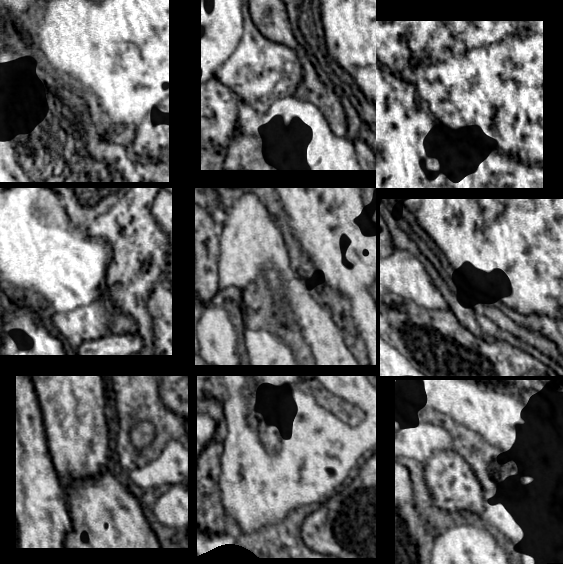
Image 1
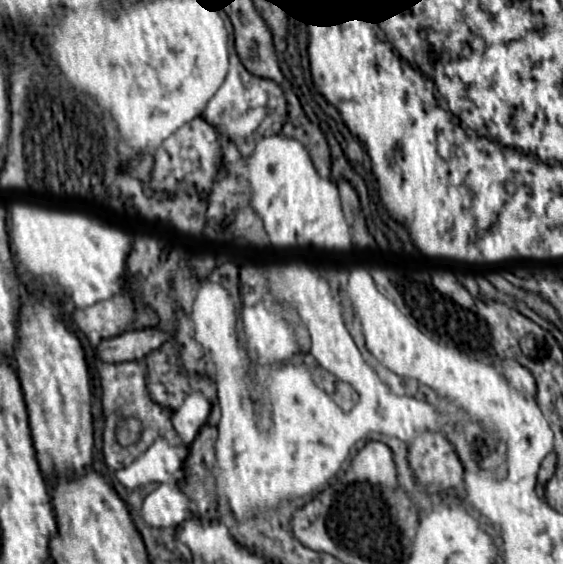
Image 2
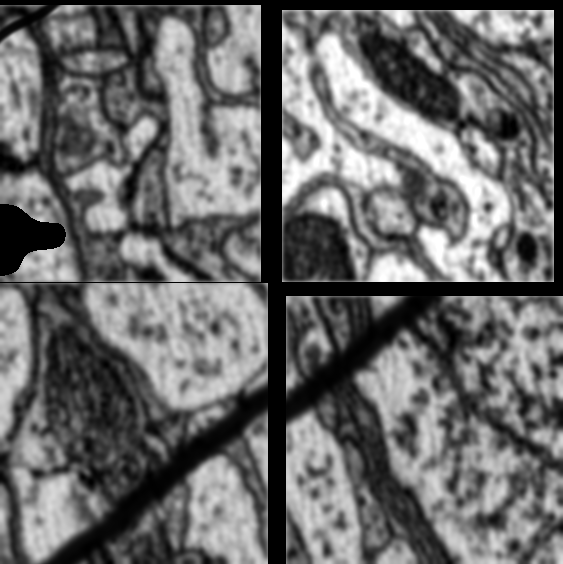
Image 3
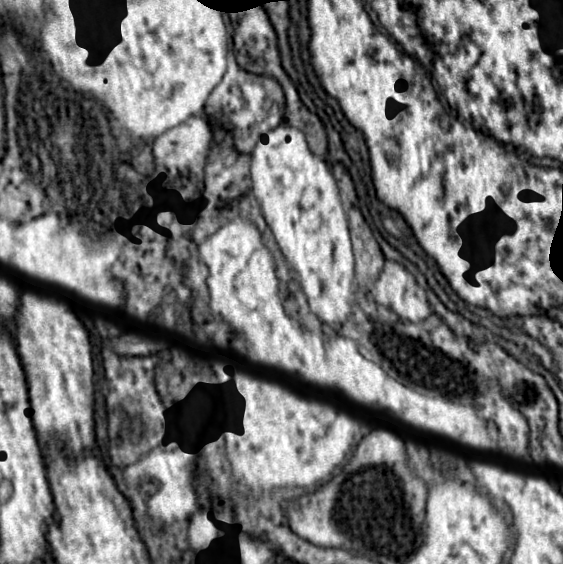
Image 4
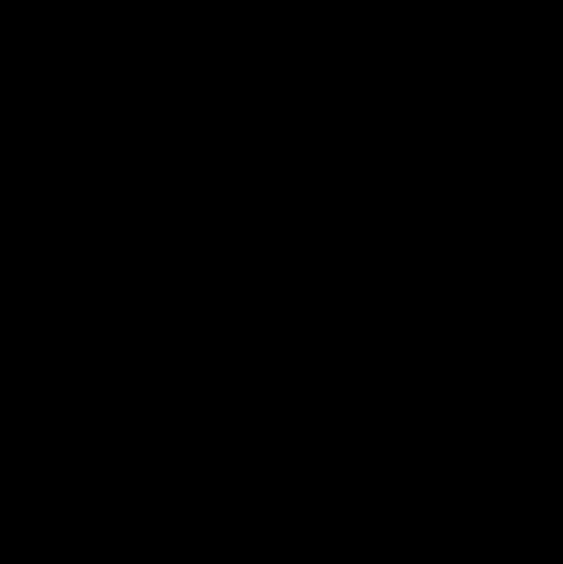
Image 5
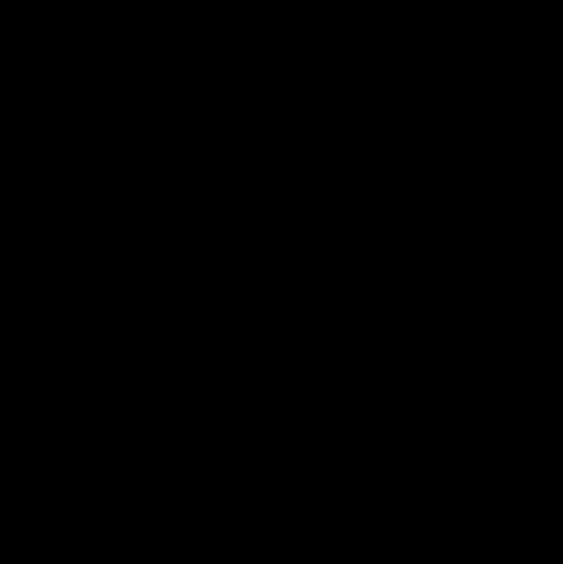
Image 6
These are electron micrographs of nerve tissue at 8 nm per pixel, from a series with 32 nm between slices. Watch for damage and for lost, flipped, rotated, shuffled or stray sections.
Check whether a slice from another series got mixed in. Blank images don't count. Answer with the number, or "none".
none

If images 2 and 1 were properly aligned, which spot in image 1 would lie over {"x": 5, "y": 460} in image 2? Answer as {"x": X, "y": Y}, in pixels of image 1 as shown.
{"x": 20, "y": 457}

